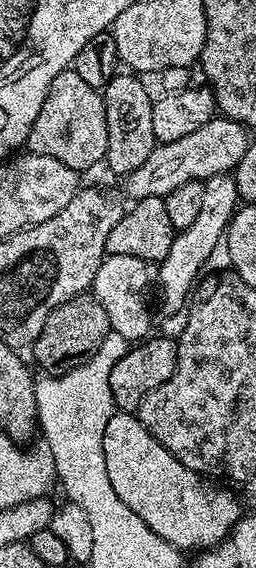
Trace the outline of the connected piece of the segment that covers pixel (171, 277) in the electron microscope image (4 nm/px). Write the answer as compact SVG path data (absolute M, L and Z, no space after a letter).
M232 175L211 176L204 181L204 186L203 202L199 215L195 217L195 222L191 222L191 226L180 229L174 235L167 258L159 261L161 292L165 295L165 308L169 312L179 311L180 313L186 307L195 287L195 281L202 275L211 250L219 246L221 240L224 240L229 221L233 219L233 214L239 207L237 187Z

